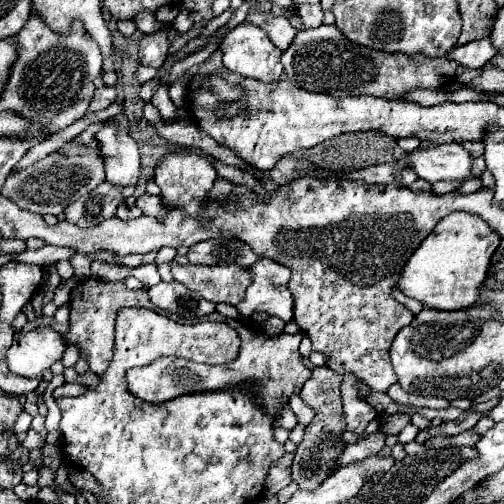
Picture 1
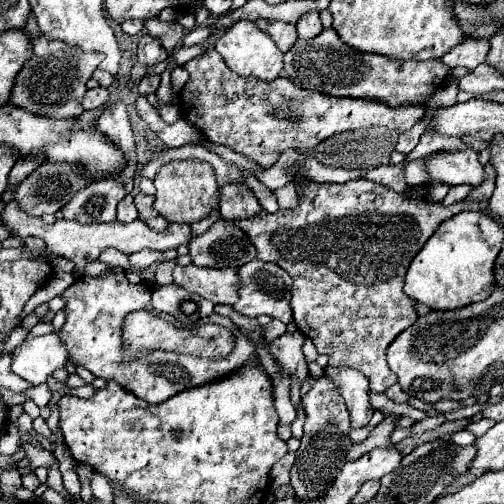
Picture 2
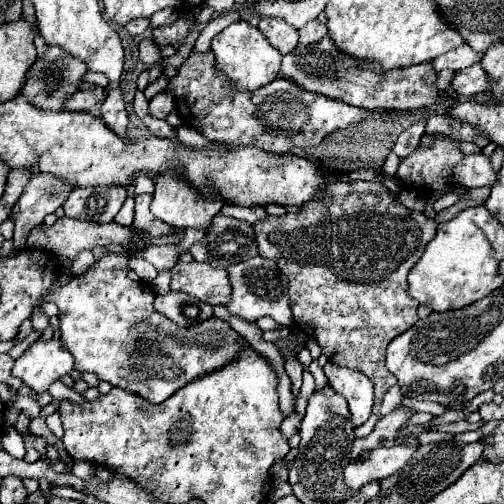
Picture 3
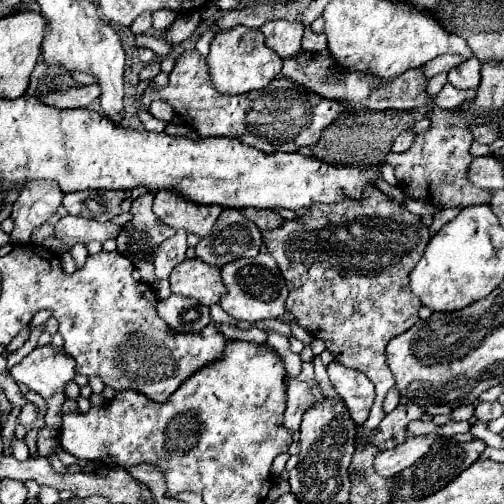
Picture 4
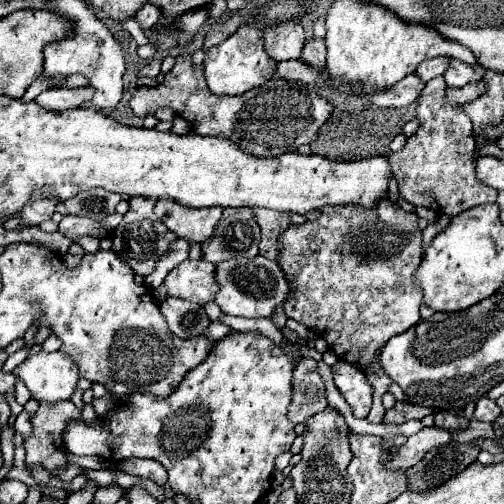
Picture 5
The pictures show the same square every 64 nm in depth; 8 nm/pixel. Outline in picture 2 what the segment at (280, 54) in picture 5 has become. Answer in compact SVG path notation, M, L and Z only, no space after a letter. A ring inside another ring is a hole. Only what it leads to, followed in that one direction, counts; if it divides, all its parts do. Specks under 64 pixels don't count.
M256 20L254 24L262 32L266 32L282 52L288 52L294 46L294 42L298 40L296 26L292 26L292 24L286 24L280 20Z

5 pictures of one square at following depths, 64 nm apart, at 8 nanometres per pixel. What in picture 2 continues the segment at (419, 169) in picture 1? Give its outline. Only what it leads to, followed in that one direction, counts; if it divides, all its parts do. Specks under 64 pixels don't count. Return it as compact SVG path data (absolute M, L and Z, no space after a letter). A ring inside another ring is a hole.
M464 150L464 152L438 152L430 162L428 170L432 180L456 186L480 186L486 178L484 166L478 160L478 152Z

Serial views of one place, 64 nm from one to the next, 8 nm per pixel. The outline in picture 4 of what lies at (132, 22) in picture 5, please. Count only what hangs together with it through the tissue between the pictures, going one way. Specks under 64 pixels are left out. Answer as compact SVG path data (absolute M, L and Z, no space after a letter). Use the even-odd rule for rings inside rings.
M138 34L135 36L136 45L138 47L148 47L158 56L166 56L171 52L171 45L161 38L146 36L145 34Z

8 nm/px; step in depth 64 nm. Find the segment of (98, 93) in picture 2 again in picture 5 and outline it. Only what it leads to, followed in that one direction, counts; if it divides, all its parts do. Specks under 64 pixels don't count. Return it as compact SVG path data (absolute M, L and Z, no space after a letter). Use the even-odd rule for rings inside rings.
M54 88L46 90L36 98L36 104L48 112L64 112L70 108L86 106L92 100L92 88Z

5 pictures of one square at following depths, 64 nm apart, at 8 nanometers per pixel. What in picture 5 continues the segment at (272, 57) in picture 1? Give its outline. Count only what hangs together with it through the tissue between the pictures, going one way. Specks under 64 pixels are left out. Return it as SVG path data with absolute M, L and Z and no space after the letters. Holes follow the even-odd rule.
M240 26L222 44L210 48L204 58L204 74L208 88L218 96L238 96L256 86L262 86L270 76L274 76L274 66L276 62L272 62L272 58L268 58L264 52L262 32L250 26Z

